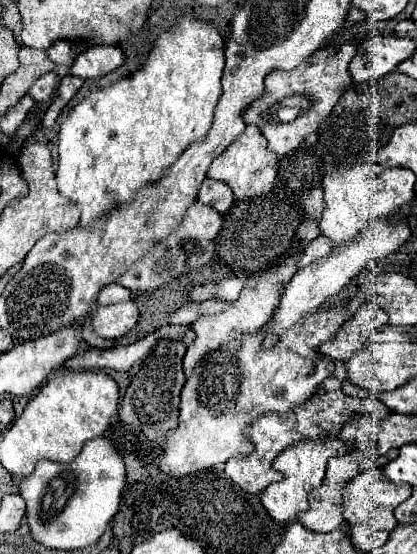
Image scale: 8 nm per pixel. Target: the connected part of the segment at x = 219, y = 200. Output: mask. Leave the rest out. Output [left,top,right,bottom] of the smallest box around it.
[198,178,234,214]

